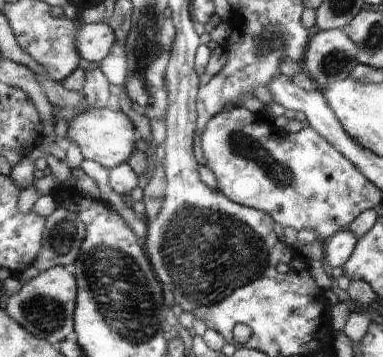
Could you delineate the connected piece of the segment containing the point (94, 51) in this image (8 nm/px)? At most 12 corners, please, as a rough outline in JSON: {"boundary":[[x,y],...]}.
{"boundary":[[102,22],[82,24],[75,46],[84,64],[101,63],[115,41]]}

